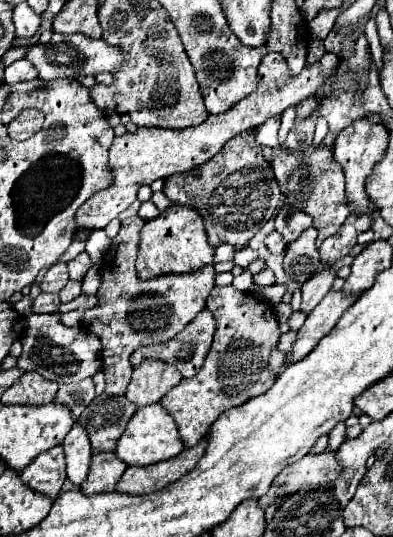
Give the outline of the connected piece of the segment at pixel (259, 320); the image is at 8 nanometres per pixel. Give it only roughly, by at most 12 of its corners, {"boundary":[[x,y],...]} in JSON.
{"boundary":[[228,285],[194,377],[160,399],[194,447],[220,413],[266,393],[272,305]]}

